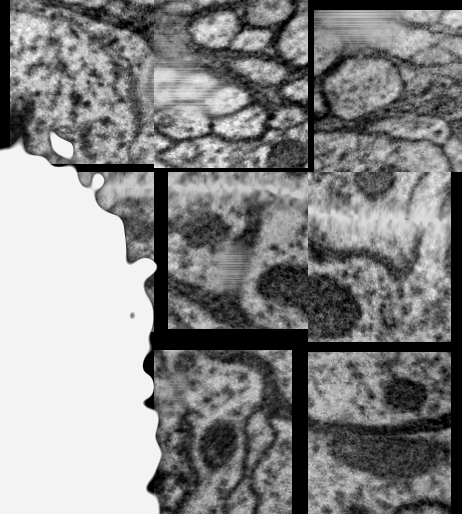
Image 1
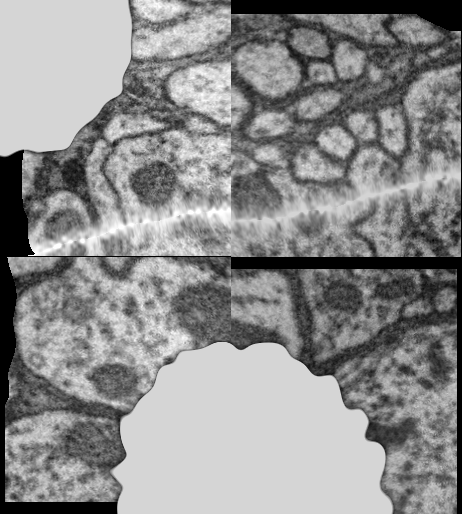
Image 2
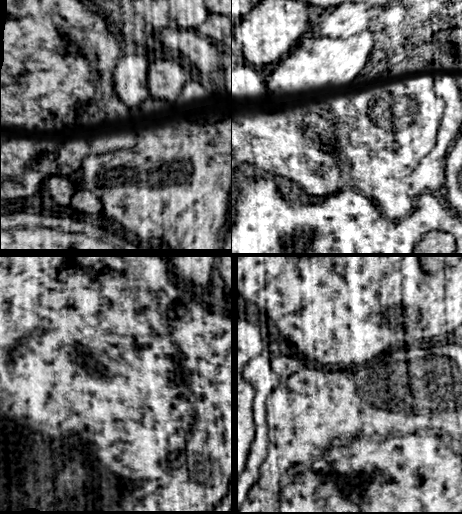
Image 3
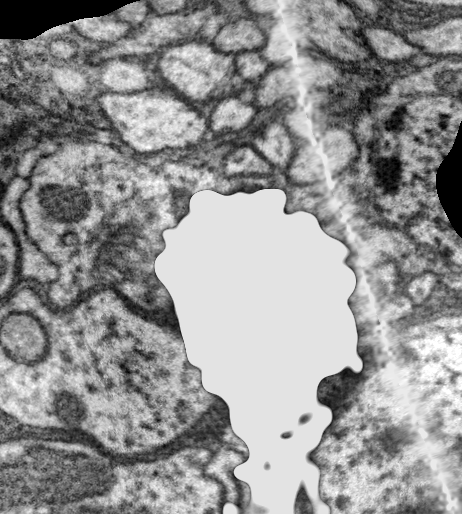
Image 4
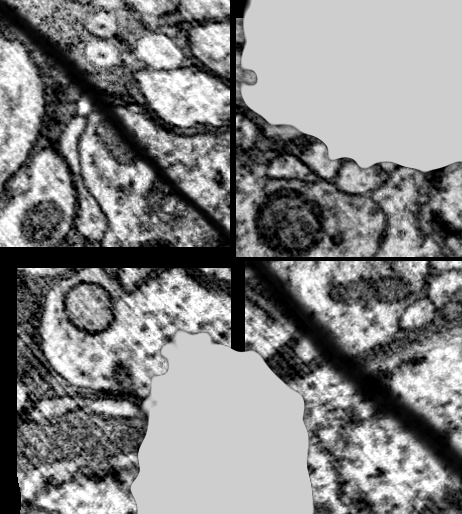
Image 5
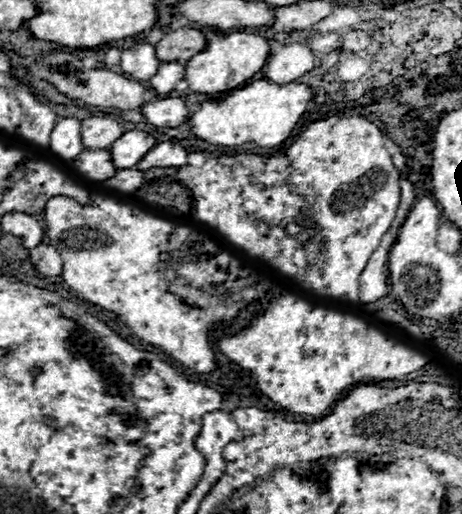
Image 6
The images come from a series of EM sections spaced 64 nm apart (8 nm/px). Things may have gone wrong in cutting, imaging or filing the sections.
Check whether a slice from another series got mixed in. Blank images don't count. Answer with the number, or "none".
none

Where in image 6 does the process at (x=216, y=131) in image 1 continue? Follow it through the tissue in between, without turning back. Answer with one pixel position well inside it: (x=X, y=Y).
(x=167, y=155)

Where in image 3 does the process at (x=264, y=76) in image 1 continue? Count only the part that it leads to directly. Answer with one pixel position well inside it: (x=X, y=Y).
(x=196, y=48)

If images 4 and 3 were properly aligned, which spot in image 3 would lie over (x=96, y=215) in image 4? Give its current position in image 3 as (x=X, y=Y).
(x=363, y=117)

